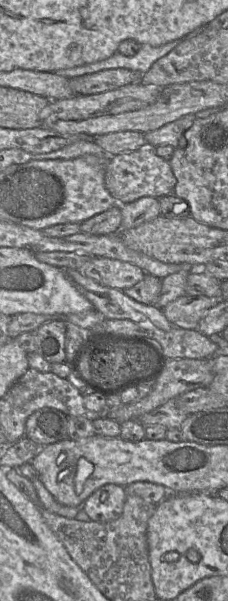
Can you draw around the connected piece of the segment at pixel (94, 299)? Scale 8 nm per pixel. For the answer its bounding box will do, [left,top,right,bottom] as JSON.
[63,268,174,331]

